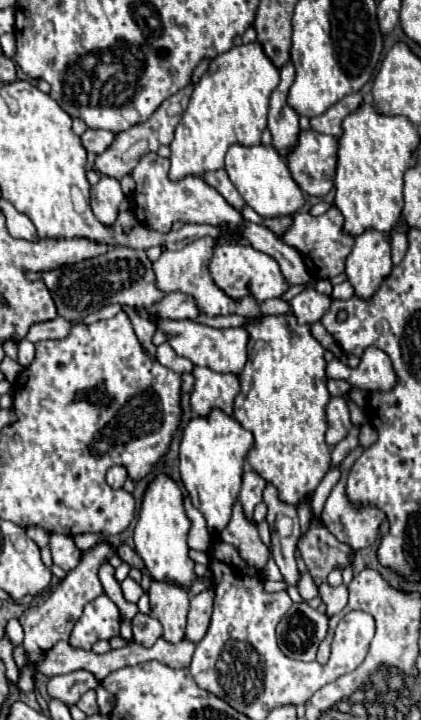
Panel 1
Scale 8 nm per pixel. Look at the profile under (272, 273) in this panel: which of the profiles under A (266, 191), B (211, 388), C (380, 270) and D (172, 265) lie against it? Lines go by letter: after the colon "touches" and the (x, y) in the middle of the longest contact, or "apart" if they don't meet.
A: apart
B: apart
C: apart
D: touches (220, 288)

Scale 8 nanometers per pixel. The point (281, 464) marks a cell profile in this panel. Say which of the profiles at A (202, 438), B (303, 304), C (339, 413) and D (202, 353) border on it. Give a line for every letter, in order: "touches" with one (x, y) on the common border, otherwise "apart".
A: touches (246, 430)
B: touches (298, 321)
C: touches (327, 423)
D: touches (245, 364)

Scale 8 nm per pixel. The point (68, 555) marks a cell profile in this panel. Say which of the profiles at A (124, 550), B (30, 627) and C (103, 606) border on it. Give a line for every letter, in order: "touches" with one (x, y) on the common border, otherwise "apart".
A: apart
B: touches (77, 564)
C: apart

